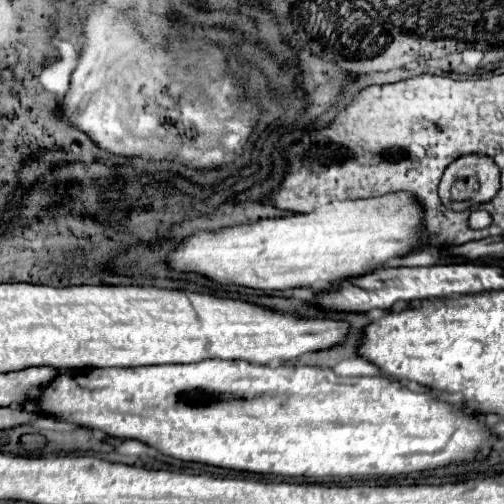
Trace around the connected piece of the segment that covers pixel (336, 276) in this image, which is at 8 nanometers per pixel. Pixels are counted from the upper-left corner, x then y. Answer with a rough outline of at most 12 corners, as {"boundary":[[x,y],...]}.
{"boundary":[[407,192],[197,230],[219,286],[331,288],[419,246]]}

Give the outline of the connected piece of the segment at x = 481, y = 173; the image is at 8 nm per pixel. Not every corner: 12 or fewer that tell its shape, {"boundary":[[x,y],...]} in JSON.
{"boundary":[[471,154],[449,164],[439,188],[453,204],[459,178],[479,184],[477,202],[499,192],[499,168],[489,156]]}

